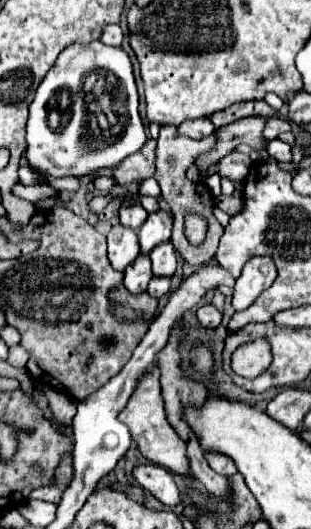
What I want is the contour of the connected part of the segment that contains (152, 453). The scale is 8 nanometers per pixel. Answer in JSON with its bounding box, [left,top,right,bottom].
[118,363,192,477]

